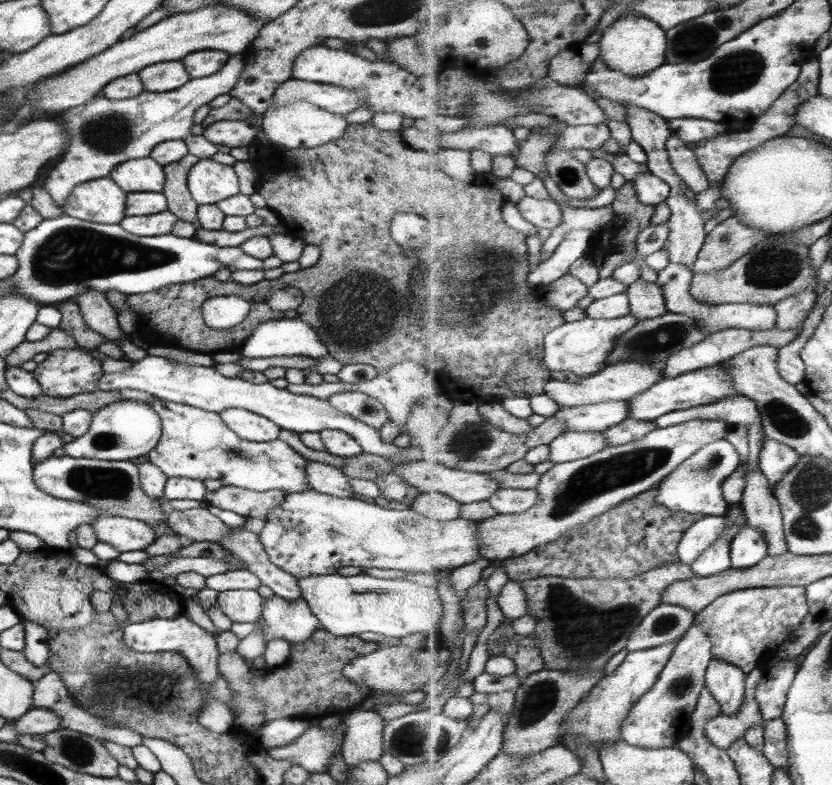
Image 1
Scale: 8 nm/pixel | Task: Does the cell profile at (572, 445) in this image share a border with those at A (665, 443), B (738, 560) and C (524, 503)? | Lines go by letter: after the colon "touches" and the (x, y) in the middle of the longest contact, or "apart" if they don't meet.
A: touches (583, 457)
B: apart
C: apart

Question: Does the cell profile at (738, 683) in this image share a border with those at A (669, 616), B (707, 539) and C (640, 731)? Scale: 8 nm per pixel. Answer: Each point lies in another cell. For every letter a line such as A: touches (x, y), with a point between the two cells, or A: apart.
A: apart
B: apart
C: touches (706, 671)

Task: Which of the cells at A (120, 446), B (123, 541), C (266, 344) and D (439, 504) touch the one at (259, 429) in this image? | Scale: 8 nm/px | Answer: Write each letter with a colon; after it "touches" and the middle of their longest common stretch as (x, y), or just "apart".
A: apart
B: apart
C: apart
D: apart

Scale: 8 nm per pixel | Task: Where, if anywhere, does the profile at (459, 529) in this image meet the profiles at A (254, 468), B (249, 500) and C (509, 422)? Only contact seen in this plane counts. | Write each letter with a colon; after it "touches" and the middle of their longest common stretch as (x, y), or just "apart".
A: touches (297, 491)
B: touches (273, 505)
C: apart

